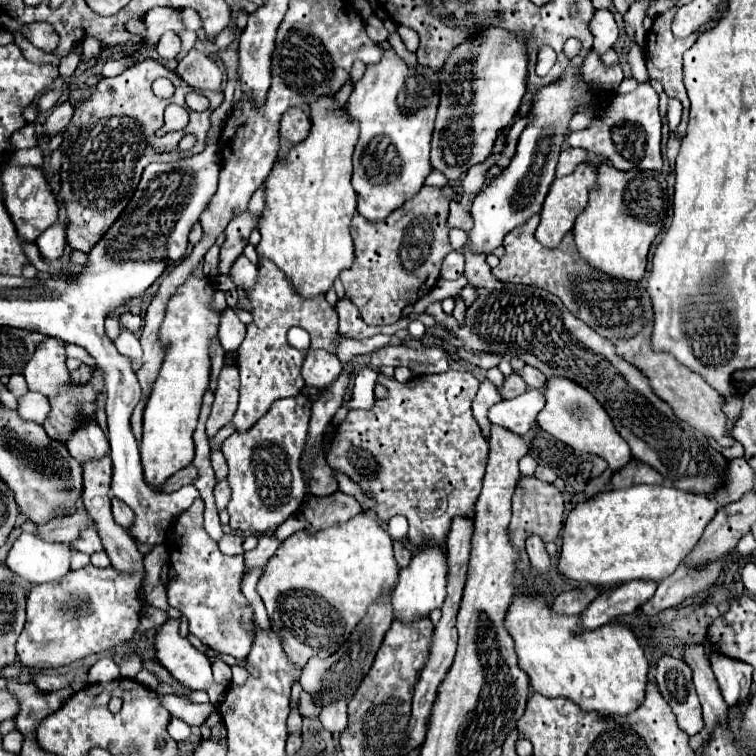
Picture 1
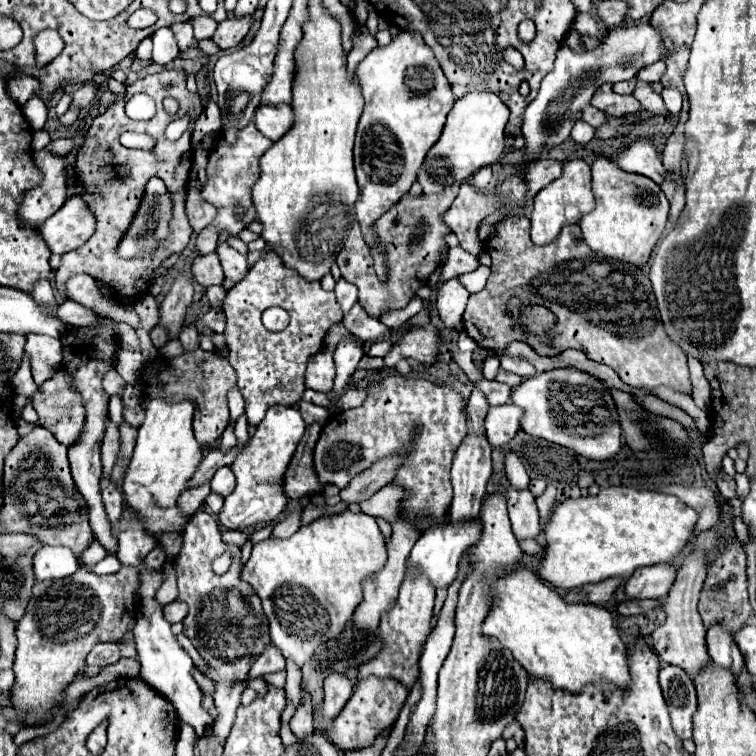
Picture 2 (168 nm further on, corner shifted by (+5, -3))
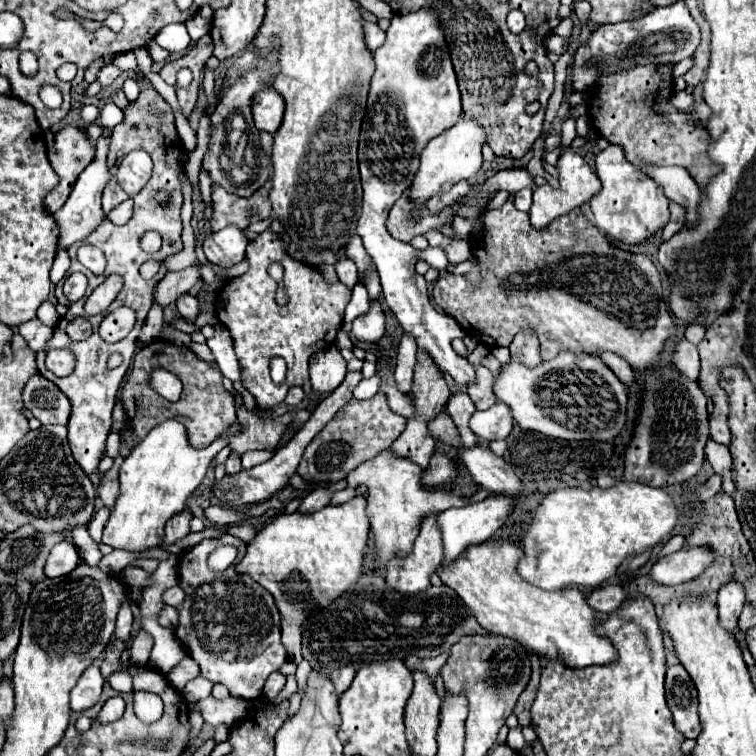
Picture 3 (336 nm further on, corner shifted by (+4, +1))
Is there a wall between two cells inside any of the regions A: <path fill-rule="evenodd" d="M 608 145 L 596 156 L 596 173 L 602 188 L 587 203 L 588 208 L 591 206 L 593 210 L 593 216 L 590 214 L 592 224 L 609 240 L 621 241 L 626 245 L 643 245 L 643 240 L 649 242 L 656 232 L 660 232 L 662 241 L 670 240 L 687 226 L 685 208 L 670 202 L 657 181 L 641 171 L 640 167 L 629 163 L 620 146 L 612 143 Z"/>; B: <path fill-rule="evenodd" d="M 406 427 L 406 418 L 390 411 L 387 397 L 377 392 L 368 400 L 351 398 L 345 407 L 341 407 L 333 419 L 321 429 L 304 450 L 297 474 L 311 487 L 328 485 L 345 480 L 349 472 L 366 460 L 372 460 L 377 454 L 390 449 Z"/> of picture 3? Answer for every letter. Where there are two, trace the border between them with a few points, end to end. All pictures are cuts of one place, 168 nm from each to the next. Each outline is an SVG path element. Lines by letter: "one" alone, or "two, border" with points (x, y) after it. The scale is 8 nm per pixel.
A: two, border (670, 202), (669, 219), (660, 232)
B: one

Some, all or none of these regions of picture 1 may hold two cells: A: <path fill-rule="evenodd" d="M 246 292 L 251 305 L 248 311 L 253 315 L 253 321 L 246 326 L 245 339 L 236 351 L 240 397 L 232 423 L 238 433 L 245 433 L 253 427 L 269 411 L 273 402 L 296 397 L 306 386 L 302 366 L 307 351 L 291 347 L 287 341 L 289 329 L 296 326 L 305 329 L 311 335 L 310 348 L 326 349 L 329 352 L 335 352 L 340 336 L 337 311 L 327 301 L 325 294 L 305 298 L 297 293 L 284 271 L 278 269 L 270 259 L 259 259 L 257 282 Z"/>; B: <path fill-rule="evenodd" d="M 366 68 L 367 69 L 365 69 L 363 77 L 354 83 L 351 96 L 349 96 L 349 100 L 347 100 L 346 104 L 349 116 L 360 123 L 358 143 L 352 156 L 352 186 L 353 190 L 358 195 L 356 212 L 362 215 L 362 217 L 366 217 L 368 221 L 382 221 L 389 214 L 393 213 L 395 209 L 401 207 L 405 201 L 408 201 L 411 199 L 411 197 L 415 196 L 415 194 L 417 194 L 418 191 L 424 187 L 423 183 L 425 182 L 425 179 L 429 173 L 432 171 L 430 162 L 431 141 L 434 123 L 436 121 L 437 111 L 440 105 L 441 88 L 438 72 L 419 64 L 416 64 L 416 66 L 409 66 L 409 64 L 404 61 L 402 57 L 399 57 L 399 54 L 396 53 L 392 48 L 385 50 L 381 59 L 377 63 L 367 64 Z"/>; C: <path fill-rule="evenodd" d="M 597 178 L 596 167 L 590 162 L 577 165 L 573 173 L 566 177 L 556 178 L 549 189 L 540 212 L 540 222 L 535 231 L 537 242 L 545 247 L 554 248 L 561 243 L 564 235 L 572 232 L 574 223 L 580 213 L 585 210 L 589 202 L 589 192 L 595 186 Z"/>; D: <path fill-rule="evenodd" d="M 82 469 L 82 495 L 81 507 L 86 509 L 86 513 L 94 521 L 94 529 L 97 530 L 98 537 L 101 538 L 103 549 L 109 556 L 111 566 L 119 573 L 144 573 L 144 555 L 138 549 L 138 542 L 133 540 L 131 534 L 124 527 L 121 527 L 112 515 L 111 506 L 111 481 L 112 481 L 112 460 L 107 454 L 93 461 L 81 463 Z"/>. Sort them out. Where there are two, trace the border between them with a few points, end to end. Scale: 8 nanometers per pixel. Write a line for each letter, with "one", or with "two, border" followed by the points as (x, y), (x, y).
A: one
B: one
C: one
D: one

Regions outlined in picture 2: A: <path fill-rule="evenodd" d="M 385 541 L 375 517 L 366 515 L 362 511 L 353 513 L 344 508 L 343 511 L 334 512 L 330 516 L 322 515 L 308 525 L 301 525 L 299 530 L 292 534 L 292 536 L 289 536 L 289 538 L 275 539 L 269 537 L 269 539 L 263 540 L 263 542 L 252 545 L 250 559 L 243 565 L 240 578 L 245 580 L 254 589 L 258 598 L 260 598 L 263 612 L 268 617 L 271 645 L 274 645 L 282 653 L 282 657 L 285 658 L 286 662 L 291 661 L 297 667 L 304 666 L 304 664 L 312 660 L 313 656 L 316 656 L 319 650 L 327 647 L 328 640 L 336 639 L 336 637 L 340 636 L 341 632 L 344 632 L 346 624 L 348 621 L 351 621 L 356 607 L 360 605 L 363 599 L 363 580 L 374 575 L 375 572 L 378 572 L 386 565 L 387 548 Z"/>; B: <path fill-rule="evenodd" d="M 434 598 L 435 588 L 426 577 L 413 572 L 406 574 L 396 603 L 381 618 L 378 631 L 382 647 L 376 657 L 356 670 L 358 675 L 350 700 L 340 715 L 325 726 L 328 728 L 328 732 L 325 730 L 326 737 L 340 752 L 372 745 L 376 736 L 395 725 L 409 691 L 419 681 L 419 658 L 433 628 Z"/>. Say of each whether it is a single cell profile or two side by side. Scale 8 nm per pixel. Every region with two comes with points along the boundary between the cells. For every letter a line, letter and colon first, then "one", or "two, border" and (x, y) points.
A: one
B: two, border (356, 681), (369, 675), (388, 677), (396, 679), (408, 691)

